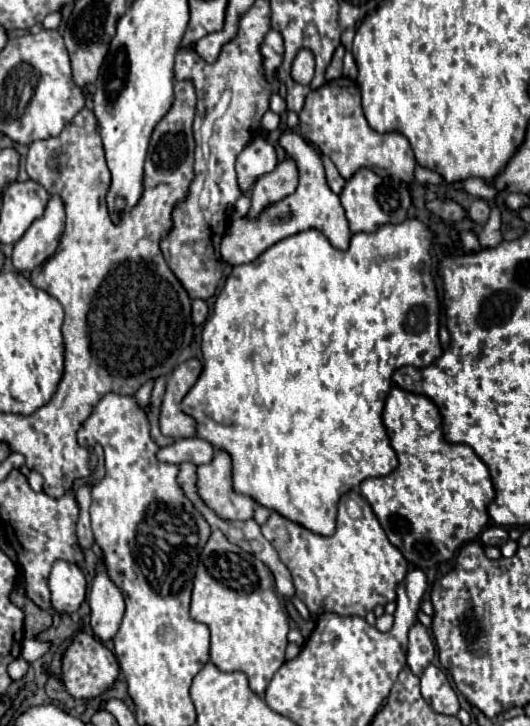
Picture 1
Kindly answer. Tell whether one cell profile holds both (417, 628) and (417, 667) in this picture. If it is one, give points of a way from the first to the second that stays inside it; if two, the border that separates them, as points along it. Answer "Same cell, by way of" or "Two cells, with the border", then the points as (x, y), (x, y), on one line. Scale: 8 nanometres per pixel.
Same cell, by way of (412, 641), (416, 667)

